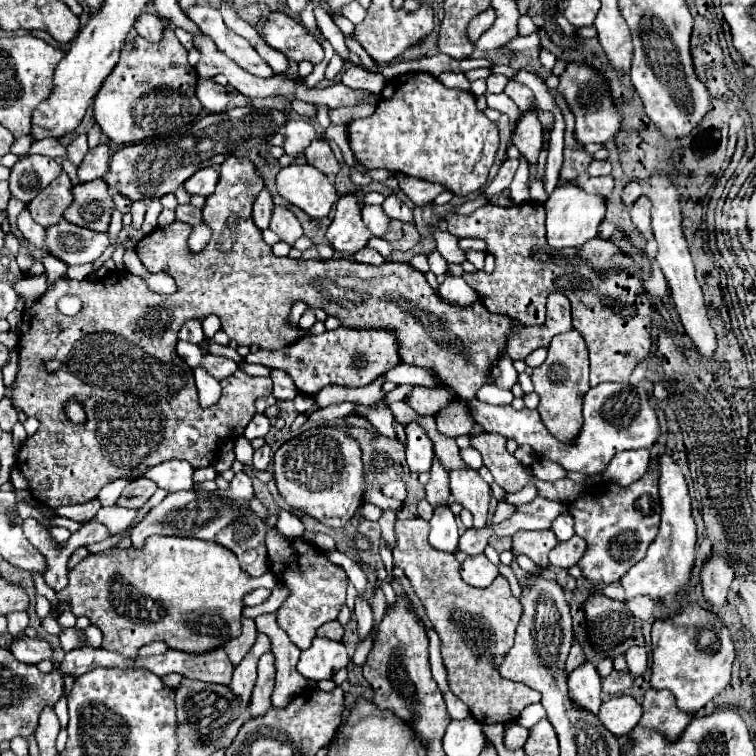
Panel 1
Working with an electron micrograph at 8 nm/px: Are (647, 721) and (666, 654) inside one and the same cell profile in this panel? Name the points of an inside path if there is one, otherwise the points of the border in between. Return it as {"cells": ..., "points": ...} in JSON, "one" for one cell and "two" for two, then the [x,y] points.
{"cells":"two","points":[[651,689],[654,689],[655,691],[671,692],[671,695],[674,695],[675,703],[678,707],[678,710],[688,715]]}

